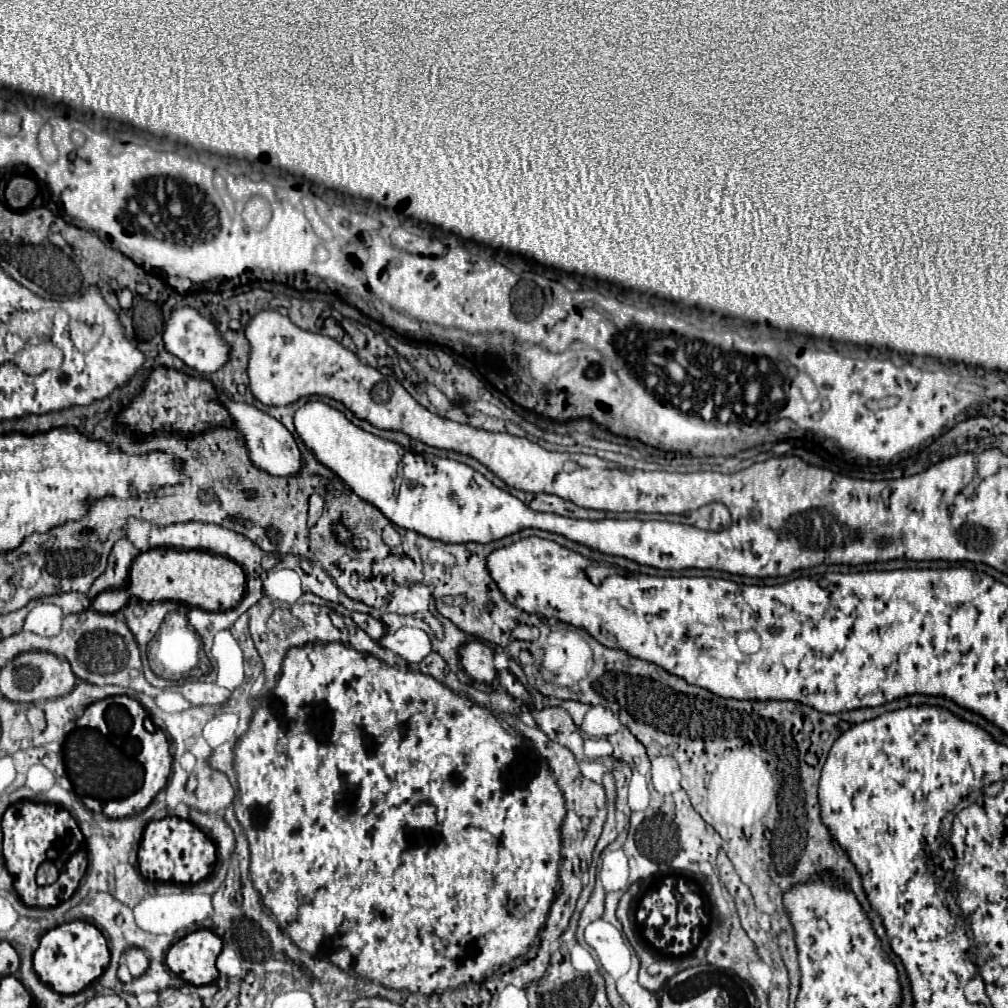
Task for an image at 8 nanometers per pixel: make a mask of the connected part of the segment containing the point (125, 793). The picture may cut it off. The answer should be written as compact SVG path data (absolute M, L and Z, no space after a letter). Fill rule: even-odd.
M118 695L118 697L106 697L102 701L92 703L84 711L84 715L76 721L74 731L68 735L64 743L64 765L66 765L66 775L74 787L74 793L90 809L96 809L100 805L100 811L108 817L136 815L144 811L150 805L150 801L158 795L158 791L166 785L166 779L172 769L170 745L162 729L150 733L144 727L146 717L148 717L146 709L136 699Z

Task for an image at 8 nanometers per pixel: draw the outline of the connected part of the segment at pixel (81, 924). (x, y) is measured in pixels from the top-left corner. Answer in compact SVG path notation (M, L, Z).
M70 921L44 933L34 953L34 971L40 981L50 985L56 993L74 995L86 989L92 981L96 981L108 967L108 961L110 951L104 935L86 921Z

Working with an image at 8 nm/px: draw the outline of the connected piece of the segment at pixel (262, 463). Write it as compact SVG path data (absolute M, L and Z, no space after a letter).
M218 397L218 401L224 405L224 409L228 409L234 429L242 435L252 465L256 465L258 469L264 469L268 475L296 475L298 473L298 469L302 467L298 445L296 445L294 437L290 435L290 431L280 421L276 421L268 413L264 413L248 403L220 399L220 397Z

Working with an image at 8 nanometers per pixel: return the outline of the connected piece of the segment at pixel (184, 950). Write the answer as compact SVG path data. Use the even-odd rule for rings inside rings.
M200 929L182 937L170 947L166 965L190 985L208 985L218 979L218 969L214 963L220 951L220 937L210 929Z

